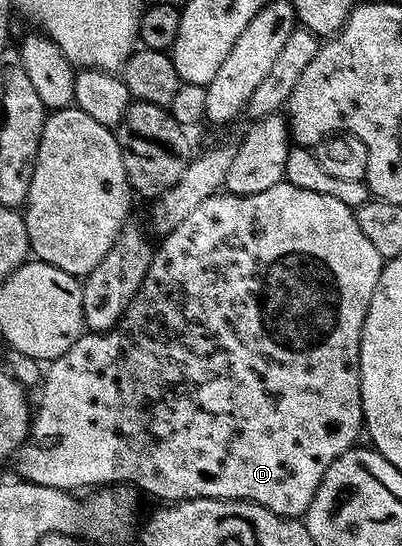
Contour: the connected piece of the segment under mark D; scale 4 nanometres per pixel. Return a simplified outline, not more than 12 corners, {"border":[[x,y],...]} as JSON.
{"border":[[200,202],[49,361],[17,475],[305,517],[384,261]]}

